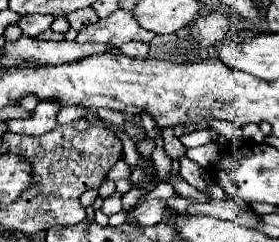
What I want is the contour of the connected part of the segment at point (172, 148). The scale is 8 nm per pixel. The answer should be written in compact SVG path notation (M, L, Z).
M167 127L162 129L164 150L171 159L180 159L185 155L186 148L181 144L180 140L174 135L174 128Z

